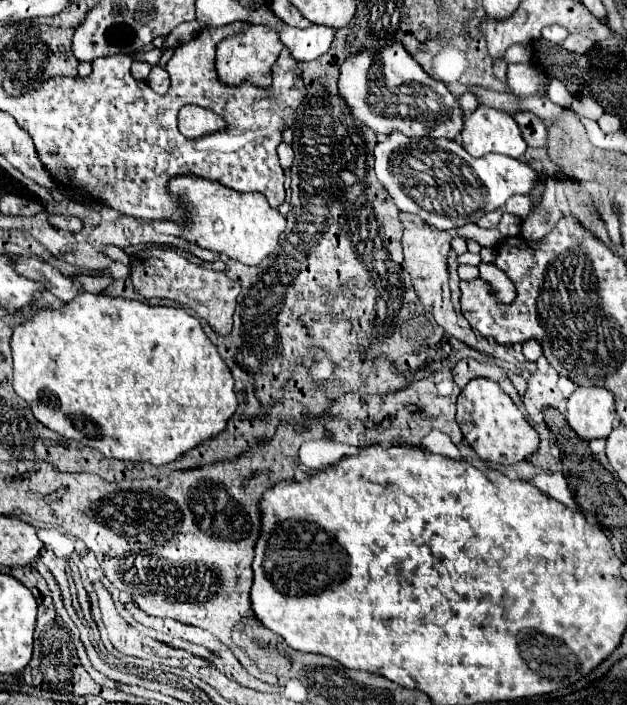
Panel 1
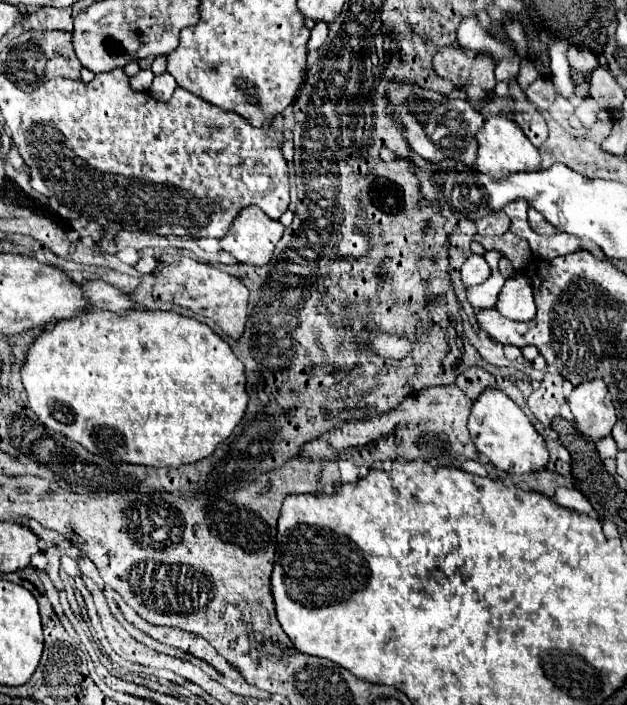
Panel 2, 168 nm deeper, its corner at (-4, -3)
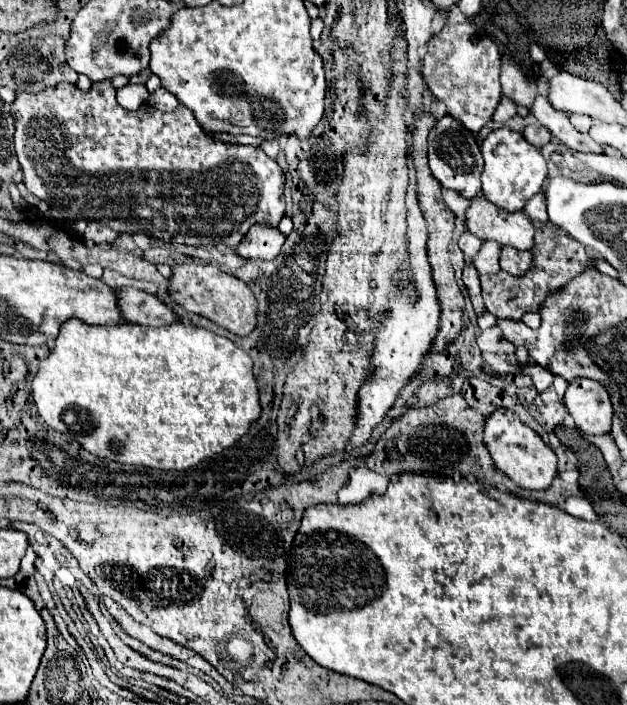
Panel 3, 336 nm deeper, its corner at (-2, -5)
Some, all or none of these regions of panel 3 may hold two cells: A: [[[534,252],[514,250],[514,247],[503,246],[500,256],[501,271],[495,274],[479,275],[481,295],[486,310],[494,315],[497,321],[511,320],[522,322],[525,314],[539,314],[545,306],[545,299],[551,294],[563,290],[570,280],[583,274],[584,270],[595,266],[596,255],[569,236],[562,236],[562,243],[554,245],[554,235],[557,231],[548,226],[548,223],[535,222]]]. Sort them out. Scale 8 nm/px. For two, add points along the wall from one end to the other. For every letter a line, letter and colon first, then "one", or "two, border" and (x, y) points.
A: two, border (533, 252), (532, 267), (524, 275), (516, 276), (509, 274), (503, 269), (501, 270)

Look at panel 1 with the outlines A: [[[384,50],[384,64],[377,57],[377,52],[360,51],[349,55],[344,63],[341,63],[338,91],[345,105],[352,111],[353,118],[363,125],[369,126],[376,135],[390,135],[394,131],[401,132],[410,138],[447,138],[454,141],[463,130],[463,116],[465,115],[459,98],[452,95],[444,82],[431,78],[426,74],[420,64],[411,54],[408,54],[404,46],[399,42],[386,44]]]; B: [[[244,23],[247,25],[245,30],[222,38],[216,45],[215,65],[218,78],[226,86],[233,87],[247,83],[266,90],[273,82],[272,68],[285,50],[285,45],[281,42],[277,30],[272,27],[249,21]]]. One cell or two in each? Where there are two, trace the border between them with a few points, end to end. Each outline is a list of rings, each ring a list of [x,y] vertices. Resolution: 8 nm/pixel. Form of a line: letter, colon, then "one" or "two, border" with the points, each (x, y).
A: one
B: one

